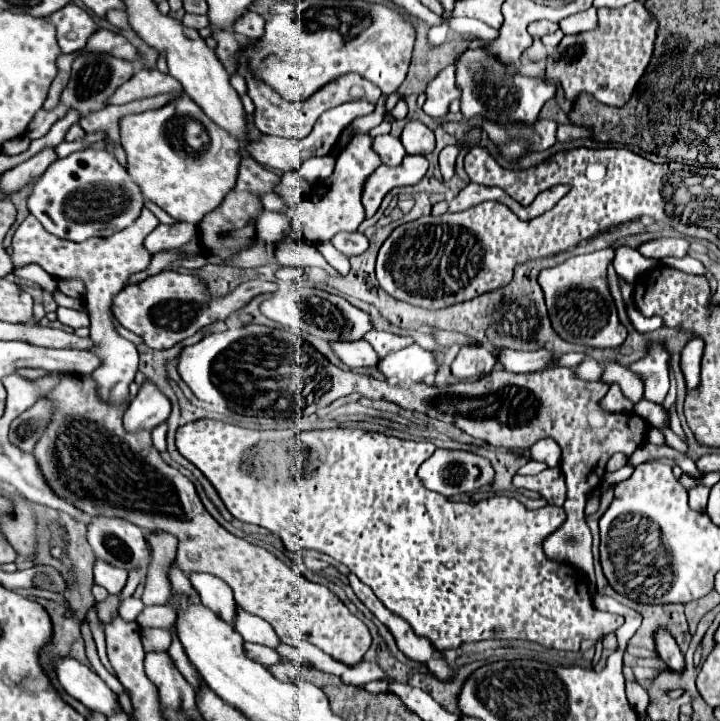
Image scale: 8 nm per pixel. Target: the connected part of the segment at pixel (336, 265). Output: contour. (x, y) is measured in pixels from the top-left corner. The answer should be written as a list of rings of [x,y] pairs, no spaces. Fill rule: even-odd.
[[[327,241],[327,243],[311,243],[323,257],[325,257],[325,261],[333,267],[333,269],[337,269],[341,275],[347,275],[349,273],[349,261],[347,261],[347,257],[343,257],[333,245],[331,245],[331,241]]]

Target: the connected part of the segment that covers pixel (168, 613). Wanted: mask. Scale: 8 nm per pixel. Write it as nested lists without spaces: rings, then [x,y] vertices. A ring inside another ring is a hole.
[[[169,605],[145,607],[145,609],[137,615],[137,623],[139,623],[141,627],[173,629],[173,623],[175,623],[175,611],[171,611]]]

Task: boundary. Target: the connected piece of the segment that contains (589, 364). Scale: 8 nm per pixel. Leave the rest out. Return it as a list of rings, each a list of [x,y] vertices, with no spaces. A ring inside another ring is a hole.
[[[587,357],[575,371],[585,381],[599,381],[603,377],[603,367],[593,357]]]

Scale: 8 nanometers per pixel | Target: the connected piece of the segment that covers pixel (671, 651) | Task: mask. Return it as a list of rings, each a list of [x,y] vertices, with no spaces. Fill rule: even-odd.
[[[659,627],[659,629],[655,631],[655,647],[657,647],[659,657],[665,661],[665,665],[667,665],[669,669],[673,669],[673,671],[677,671],[677,673],[683,671],[685,659],[683,659],[683,655],[681,655],[679,645],[675,643],[673,635],[671,635],[665,627]]]

